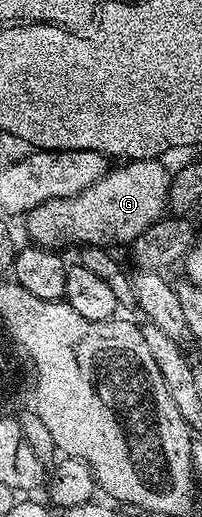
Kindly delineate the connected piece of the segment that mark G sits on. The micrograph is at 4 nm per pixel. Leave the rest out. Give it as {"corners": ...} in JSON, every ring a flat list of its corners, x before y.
{"corners":[[133,158,128,161,126,168,117,168,96,180,87,190,75,194,71,198,55,198,35,206,24,217,23,223,29,231,29,236,38,248,61,250,64,244,77,244,76,246,114,246,113,244,125,244,136,240,139,234,143,234,152,224,162,219,169,203,170,169,161,165,157,158]]}

